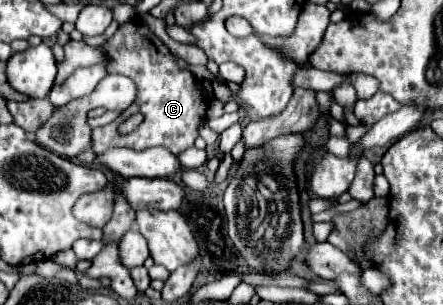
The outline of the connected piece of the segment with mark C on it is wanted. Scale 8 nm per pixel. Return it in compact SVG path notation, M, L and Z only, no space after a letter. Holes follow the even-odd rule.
M135 19L123 23L117 33L99 47L91 47L85 41L69 41L65 45L65 59L57 63L57 83L63 83L73 71L81 67L93 67L97 63L105 63L107 75L127 75L131 77L137 87L137 103L122 112L115 123L109 123L99 129L93 129L93 151L101 153L109 147L133 147L133 149L147 149L147 147L165 147L173 155L183 153L189 149L197 137L197 127L205 121L205 111L209 107L203 91L199 89L197 79L191 71L179 67L177 57L167 49L167 45L153 35L153 31ZM133 113L141 113L145 119L139 129L127 137L117 133L117 127L131 117Z

